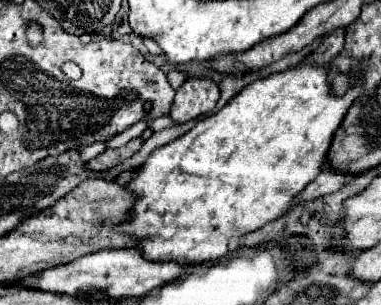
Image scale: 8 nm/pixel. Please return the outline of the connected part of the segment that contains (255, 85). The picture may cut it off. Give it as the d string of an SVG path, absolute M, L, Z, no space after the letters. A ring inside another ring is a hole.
M301 62L291 70L259 78L245 86L219 112L199 120L185 136L153 152L139 168L137 178L129 182L129 190L137 194L137 204L129 222L119 230L135 234L141 240L137 246L149 260L201 264L225 256L231 238L241 238L285 216L293 200L323 170L337 128L353 102L365 92L363 80L357 80L363 78L363 74L357 74L357 68L349 74L351 86L343 96L333 94L329 74L329 64Z

